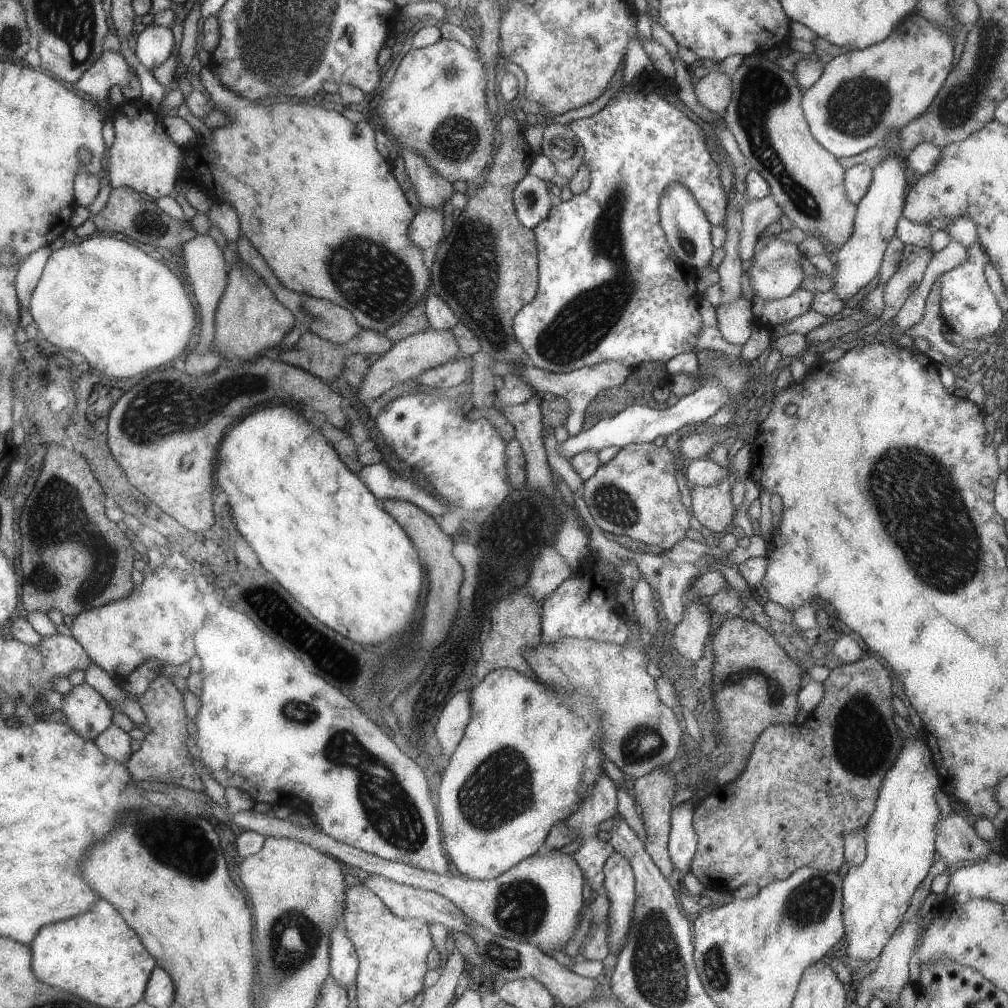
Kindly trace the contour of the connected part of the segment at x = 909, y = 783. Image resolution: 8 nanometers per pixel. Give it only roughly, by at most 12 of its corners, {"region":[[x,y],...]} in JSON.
{"region":[[907,738],[842,880],[846,953],[878,956],[935,860],[937,768]]}

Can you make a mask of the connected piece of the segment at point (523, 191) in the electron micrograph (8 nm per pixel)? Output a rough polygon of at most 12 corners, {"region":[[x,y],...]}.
{"region":[[531,174],[513,189],[519,222],[532,229],[549,214],[549,184]]}

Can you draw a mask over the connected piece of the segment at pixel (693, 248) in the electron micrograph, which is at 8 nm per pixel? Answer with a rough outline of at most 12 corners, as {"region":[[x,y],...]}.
{"region":[[670,182],[658,217],[671,250],[698,271],[714,249],[690,190]]}

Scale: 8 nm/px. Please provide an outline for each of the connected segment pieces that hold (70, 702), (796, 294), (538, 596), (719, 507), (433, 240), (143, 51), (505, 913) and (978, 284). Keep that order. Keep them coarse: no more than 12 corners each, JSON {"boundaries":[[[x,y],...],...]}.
{"boundaries":[[[87,682],[63,700],[66,723],[95,740],[114,708]],[[815,292],[750,302],[753,326],[775,326],[811,309]],[[553,544],[530,566],[527,590],[542,600],[570,575]],[[727,478],[690,490],[692,516],[723,534],[733,518]],[[420,208],[408,239],[423,253],[443,236],[441,209]],[[139,27],[132,50],[151,72],[178,43],[169,27]],[[251,811],[209,817],[285,837],[433,891],[492,935],[561,950],[583,906],[579,865],[539,850],[486,882],[438,875]],[[978,238],[942,272],[939,316],[964,339],[995,334],[1003,318],[983,276]]]}

